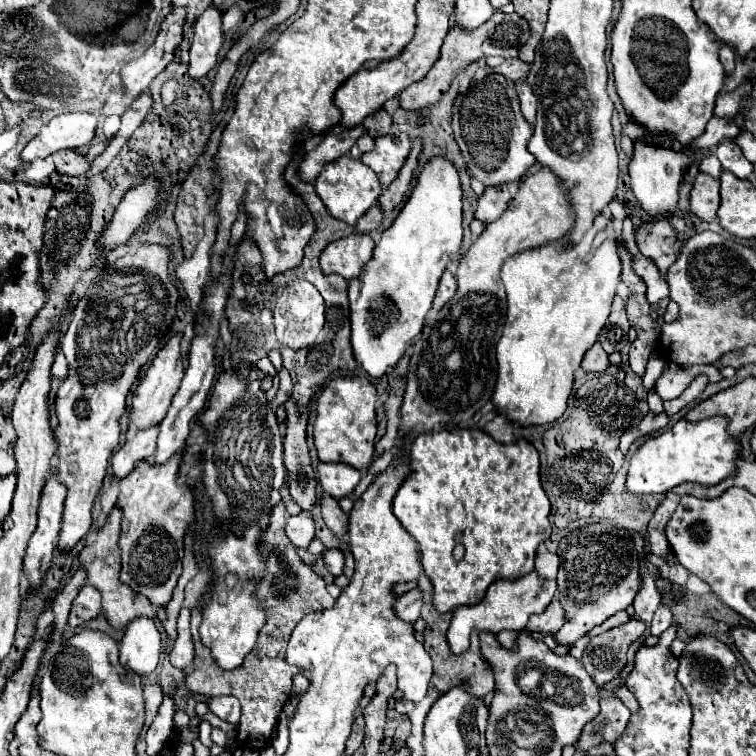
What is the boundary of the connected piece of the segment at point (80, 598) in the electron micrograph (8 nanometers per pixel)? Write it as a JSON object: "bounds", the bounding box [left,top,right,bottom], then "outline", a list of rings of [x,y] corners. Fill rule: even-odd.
{"bounds":[68,584,100,628],"outline":[[[84,584],[82,590],[78,592],[78,596],[72,602],[72,610],[70,610],[70,618],[68,618],[68,626],[76,628],[86,620],[92,620],[94,616],[100,614],[100,592],[90,586]]]}

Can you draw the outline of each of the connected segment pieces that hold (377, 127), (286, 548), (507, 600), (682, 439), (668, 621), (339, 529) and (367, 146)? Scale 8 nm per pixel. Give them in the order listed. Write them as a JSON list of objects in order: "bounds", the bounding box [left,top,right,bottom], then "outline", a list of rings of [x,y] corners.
[{"bounds":[364,110,392,136],"outline":[[[380,110],[380,112],[376,112],[374,116],[370,116],[366,122],[364,122],[364,128],[366,128],[366,132],[370,134],[370,136],[386,136],[388,132],[390,132],[390,128],[392,128],[392,120],[390,120],[390,116],[384,112],[384,110]]]},{"bounds":[174,502,336,750],"outline":[[[278,502],[272,512],[270,512],[270,522],[262,530],[258,550],[260,558],[264,560],[266,566],[266,576],[258,582],[254,596],[258,598],[262,610],[266,612],[266,624],[258,634],[254,650],[244,658],[244,664],[234,668],[234,670],[222,670],[218,668],[218,662],[212,658],[208,646],[202,644],[198,626],[202,620],[204,612],[204,600],[196,604],[192,610],[192,638],[196,646],[196,660],[192,672],[186,674],[184,684],[180,686],[174,698],[179,707],[185,706],[190,694],[202,694],[206,698],[212,696],[234,696],[242,704],[242,716],[240,724],[236,728],[236,738],[246,738],[246,746],[252,750],[262,750],[266,746],[266,738],[272,738],[274,726],[278,724],[278,716],[282,712],[284,702],[290,698],[290,688],[292,688],[292,678],[294,674],[300,674],[300,668],[290,666],[284,656],[286,656],[286,644],[290,638],[290,630],[302,620],[304,614],[318,612],[318,610],[328,610],[336,604],[336,600],[328,594],[326,582],[322,576],[318,576],[312,566],[304,564],[302,558],[298,556],[296,546],[288,540],[284,532],[284,520],[286,520],[286,506],[284,502]]]},{"bounds":[448,572,556,654],"outline":[[[530,572],[514,582],[498,580],[498,582],[490,584],[490,588],[480,604],[460,606],[454,610],[454,618],[452,618],[452,624],[448,628],[450,650],[454,654],[466,652],[470,646],[470,634],[474,630],[478,630],[478,632],[484,630],[484,632],[492,632],[492,634],[498,634],[502,630],[514,630],[514,632],[524,630],[528,618],[532,614],[542,612],[550,604],[550,600],[554,598],[554,594],[556,594],[556,582],[542,582],[536,572]]]},{"bounds":[626,416,740,494],"outline":[[[722,416],[704,422],[678,420],[666,432],[646,440],[630,458],[626,490],[630,494],[666,494],[682,482],[712,486],[726,476],[734,476],[734,458],[740,456],[740,444],[726,432],[728,420]]]},{"bounds":[650,606,672,636],"outline":[[[660,606],[654,614],[654,620],[650,624],[650,634],[652,636],[660,636],[664,630],[668,630],[672,626],[672,612],[668,606]]]},{"bounds":[320,494,348,538],"outline":[[[324,494],[322,500],[320,500],[320,508],[322,508],[322,516],[324,516],[324,522],[328,524],[328,528],[330,528],[338,538],[342,538],[342,536],[346,534],[348,516],[340,510],[338,500],[332,498],[330,494]]]},{"bounds":[350,134,374,158],"outline":[[[362,134],[360,138],[358,138],[358,142],[354,144],[354,148],[350,150],[350,156],[352,158],[360,158],[364,152],[368,152],[368,150],[372,150],[374,148],[374,138],[370,138],[368,134]]]}]

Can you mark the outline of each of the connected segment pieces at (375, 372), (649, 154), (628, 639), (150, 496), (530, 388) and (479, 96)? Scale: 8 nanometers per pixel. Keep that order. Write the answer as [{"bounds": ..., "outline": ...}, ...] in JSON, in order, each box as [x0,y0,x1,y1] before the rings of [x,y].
[{"bounds":[348,158,464,378],"outline":[[[430,158],[420,172],[416,186],[392,222],[390,228],[382,232],[380,242],[375,245],[372,258],[364,264],[358,278],[350,280],[348,298],[350,298],[350,322],[352,322],[352,348],[356,362],[372,376],[380,378],[386,368],[394,366],[406,352],[408,344],[424,328],[424,316],[432,308],[434,294],[438,290],[440,278],[446,272],[446,266],[452,262],[452,256],[460,254],[464,228],[462,228],[462,200],[464,190],[456,166],[448,158]]]},{"bounds":[628,140,716,216],"outline":[[[634,140],[634,154],[628,164],[628,170],[630,170],[630,186],[632,186],[632,192],[634,192],[636,200],[640,202],[640,206],[652,216],[662,216],[664,212],[674,212],[676,202],[678,202],[678,184],[682,180],[682,168],[698,162],[702,156],[714,154],[714,150],[716,148],[700,150],[700,152],[690,152],[690,150],[668,152],[662,146],[652,146],[644,140]]]},{"bounds":[582,618,646,686],"outline":[[[632,618],[630,622],[616,626],[590,640],[584,650],[582,662],[598,686],[616,678],[622,672],[622,668],[626,666],[626,652],[630,644],[640,638],[644,630],[646,624]]]},{"bounds":[118,450,194,622],"outline":[[[180,450],[178,454],[174,454],[174,458],[170,458],[168,462],[164,462],[164,464],[154,464],[154,462],[150,462],[150,460],[140,460],[136,466],[134,466],[134,470],[126,476],[126,478],[122,478],[118,484],[120,484],[120,496],[118,496],[118,506],[122,508],[122,512],[124,512],[124,516],[122,516],[122,534],[120,534],[120,550],[122,550],[122,574],[120,574],[120,578],[122,578],[122,582],[126,582],[132,590],[136,590],[136,592],[140,592],[140,594],[144,594],[156,608],[158,608],[158,618],[160,618],[160,622],[164,622],[164,610],[162,610],[162,606],[166,606],[168,602],[170,602],[170,598],[172,598],[172,592],[174,592],[174,588],[176,588],[176,582],[178,582],[178,576],[182,574],[182,558],[184,558],[184,534],[186,534],[186,530],[188,530],[188,526],[192,526],[194,524],[194,496],[192,496],[192,490],[186,486],[186,484],[182,484],[182,482],[178,482],[178,468],[180,468],[180,460],[182,460],[182,454],[184,454],[184,450]]]},{"bounds":[492,213,620,426],"outline":[[[600,213],[593,226],[579,242],[566,244],[566,238],[514,254],[502,266],[502,282],[506,286],[508,310],[502,338],[498,342],[498,382],[492,400],[500,412],[522,426],[550,424],[566,410],[566,400],[572,392],[574,370],[582,356],[590,350],[600,330],[606,326],[610,306],[620,284],[618,234],[610,214]]]},{"bounds":[452,74,538,186],"outline":[[[490,74],[484,80],[470,84],[470,88],[464,94],[458,94],[452,108],[452,116],[454,116],[452,128],[456,142],[464,154],[468,172],[486,186],[496,186],[496,184],[520,180],[528,172],[528,168],[536,162],[534,154],[530,154],[526,146],[532,136],[530,124],[534,124],[536,118],[538,98],[526,80],[520,80],[516,84],[516,92],[518,92],[516,96],[512,84],[504,84],[488,78],[504,78],[504,76]]]}]

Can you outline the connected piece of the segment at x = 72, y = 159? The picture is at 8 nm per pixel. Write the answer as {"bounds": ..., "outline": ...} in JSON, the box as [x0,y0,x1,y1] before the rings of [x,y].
{"bounds":[52,150,90,176],"outline":[[[60,150],[52,156],[52,160],[54,160],[58,174],[66,174],[66,176],[82,176],[82,170],[90,166],[86,156],[76,154],[74,150]]]}

